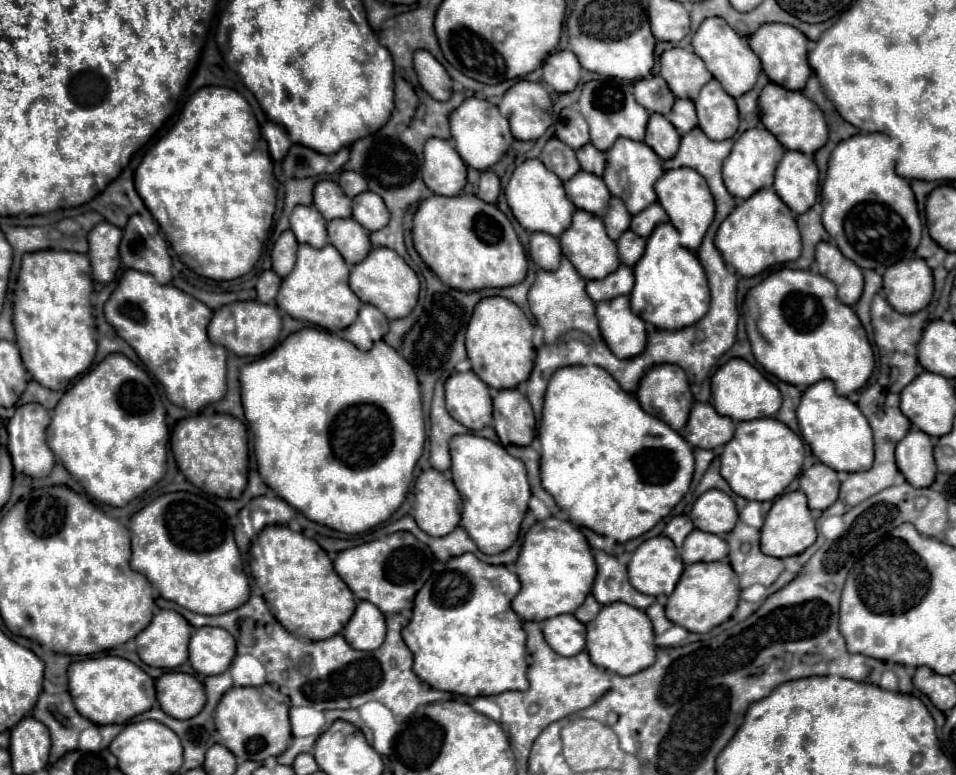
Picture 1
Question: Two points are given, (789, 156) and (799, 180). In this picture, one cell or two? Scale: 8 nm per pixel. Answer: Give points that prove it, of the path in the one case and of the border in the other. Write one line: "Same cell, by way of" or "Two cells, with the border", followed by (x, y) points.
Same cell, by way of (788, 169)

